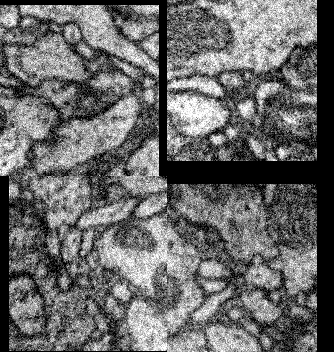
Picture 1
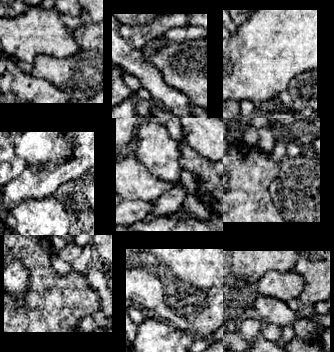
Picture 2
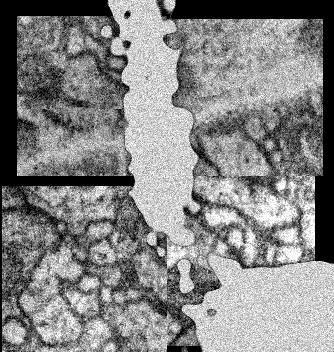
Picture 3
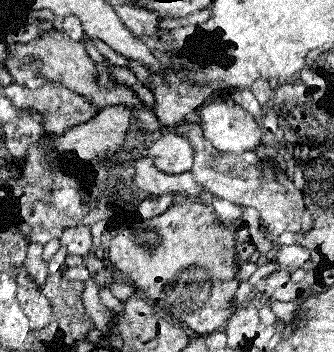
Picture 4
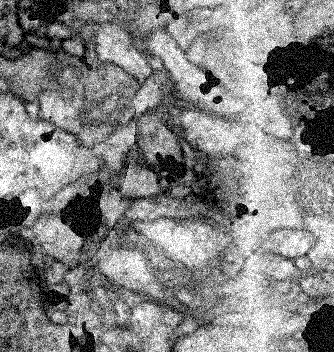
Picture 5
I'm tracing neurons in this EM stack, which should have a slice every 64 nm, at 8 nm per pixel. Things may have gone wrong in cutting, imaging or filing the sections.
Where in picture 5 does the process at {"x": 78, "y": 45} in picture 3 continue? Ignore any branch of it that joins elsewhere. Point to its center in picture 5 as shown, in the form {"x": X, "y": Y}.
{"x": 75, "y": 48}

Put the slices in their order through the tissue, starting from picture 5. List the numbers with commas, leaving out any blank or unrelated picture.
5, 2, 1, 4, 3

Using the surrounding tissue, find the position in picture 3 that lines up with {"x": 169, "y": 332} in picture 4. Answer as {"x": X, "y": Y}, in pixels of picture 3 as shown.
{"x": 167, "y": 318}

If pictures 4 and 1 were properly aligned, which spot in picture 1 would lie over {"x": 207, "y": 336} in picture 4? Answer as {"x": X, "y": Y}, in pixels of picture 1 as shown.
{"x": 181, "y": 338}

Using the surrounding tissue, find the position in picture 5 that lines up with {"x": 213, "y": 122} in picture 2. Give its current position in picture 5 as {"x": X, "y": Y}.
{"x": 216, "y": 121}

